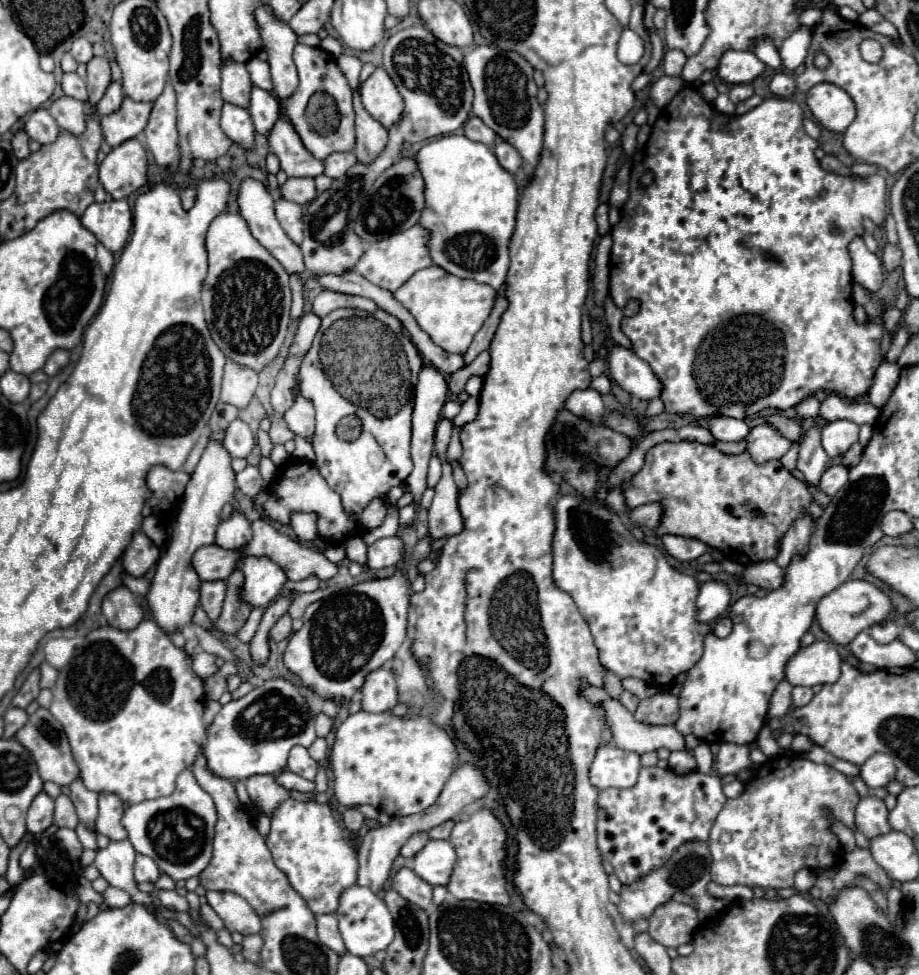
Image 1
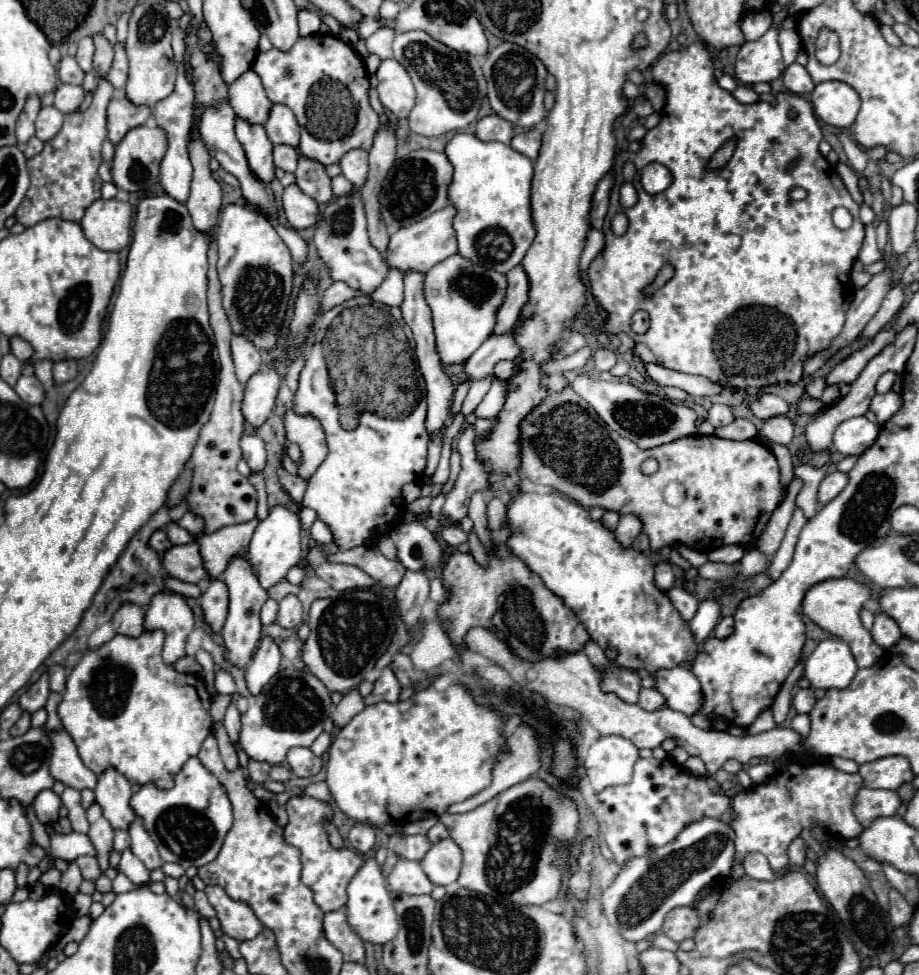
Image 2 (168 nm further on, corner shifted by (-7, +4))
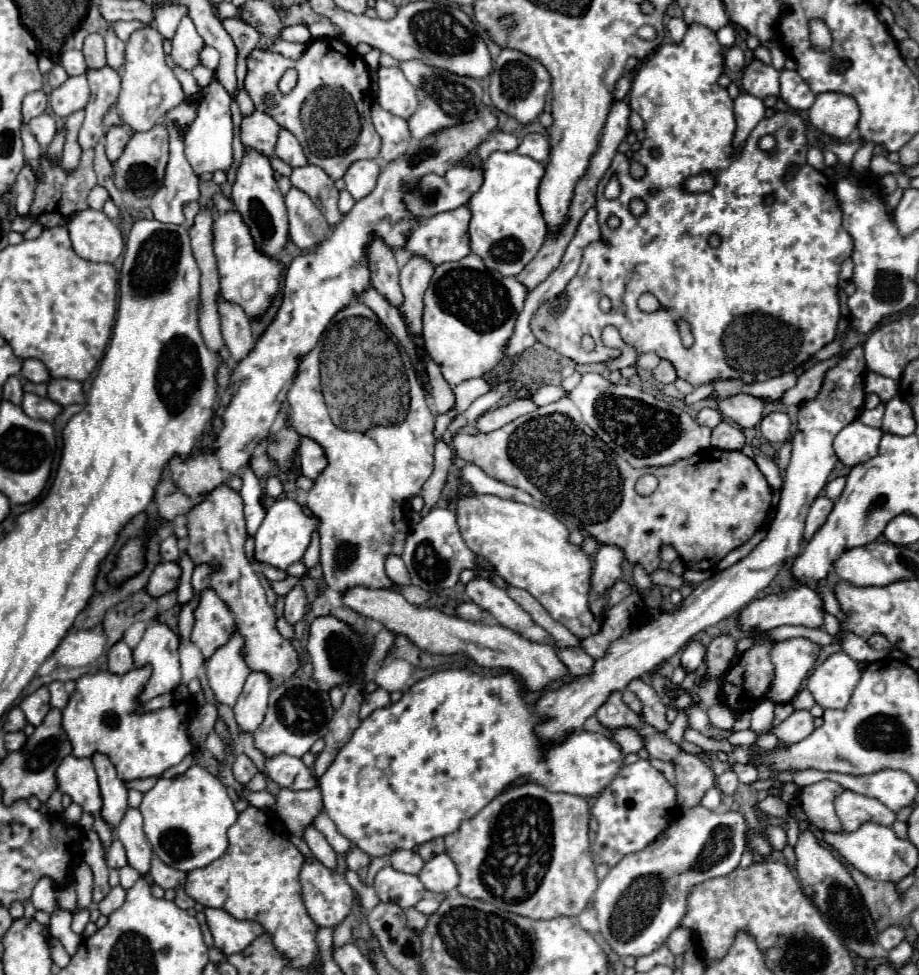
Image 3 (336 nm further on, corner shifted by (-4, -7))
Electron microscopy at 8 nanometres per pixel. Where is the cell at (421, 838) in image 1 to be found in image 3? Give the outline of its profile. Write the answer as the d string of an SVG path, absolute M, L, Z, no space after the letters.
M396 850L390 854L390 864L406 874L418 874L424 866L424 860L414 850Z

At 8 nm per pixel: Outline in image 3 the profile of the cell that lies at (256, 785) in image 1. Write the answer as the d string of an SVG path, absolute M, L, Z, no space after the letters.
M238 754L234 764L232 764L232 772L234 772L234 776L236 776L236 780L240 784L248 784L258 774L258 768L256 768L256 764L248 756Z

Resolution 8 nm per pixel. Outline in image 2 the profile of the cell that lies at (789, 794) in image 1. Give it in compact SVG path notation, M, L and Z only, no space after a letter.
M789 763L785 765L779 775L775 775L773 779L761 783L759 787L755 787L753 791L747 789L741 795L737 795L733 799L733 829L735 829L735 861L743 861L745 855L749 855L751 851L759 851L769 859L769 865L775 873L783 873L787 869L787 845L801 833L801 829L809 829L815 825L823 825L829 831L841 835L843 839L855 839L861 835L863 827L859 825L859 821L853 815L853 797L855 793L861 789L863 779L859 777L859 773L843 773L827 763L815 763L815 765L799 765L799 763Z

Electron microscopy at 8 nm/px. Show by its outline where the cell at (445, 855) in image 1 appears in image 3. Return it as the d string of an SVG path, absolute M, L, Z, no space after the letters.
M438 854L424 864L418 874L424 888L436 896L444 896L456 890L458 886L458 870L448 854Z

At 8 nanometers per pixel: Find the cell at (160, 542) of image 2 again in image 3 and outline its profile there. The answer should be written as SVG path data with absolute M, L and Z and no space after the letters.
M168 536L160 542L160 556L162 560L178 560L180 556L180 550L178 550L178 544L176 544L176 536Z

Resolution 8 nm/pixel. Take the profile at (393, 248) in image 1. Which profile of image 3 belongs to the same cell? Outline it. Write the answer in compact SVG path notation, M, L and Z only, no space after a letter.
M460 206L452 212L442 212L436 214L424 222L420 222L406 238L404 250L410 252L412 256L424 256L432 266L440 266L444 262L458 262L464 256L470 254L468 246L468 222L470 222L470 210L466 206Z

